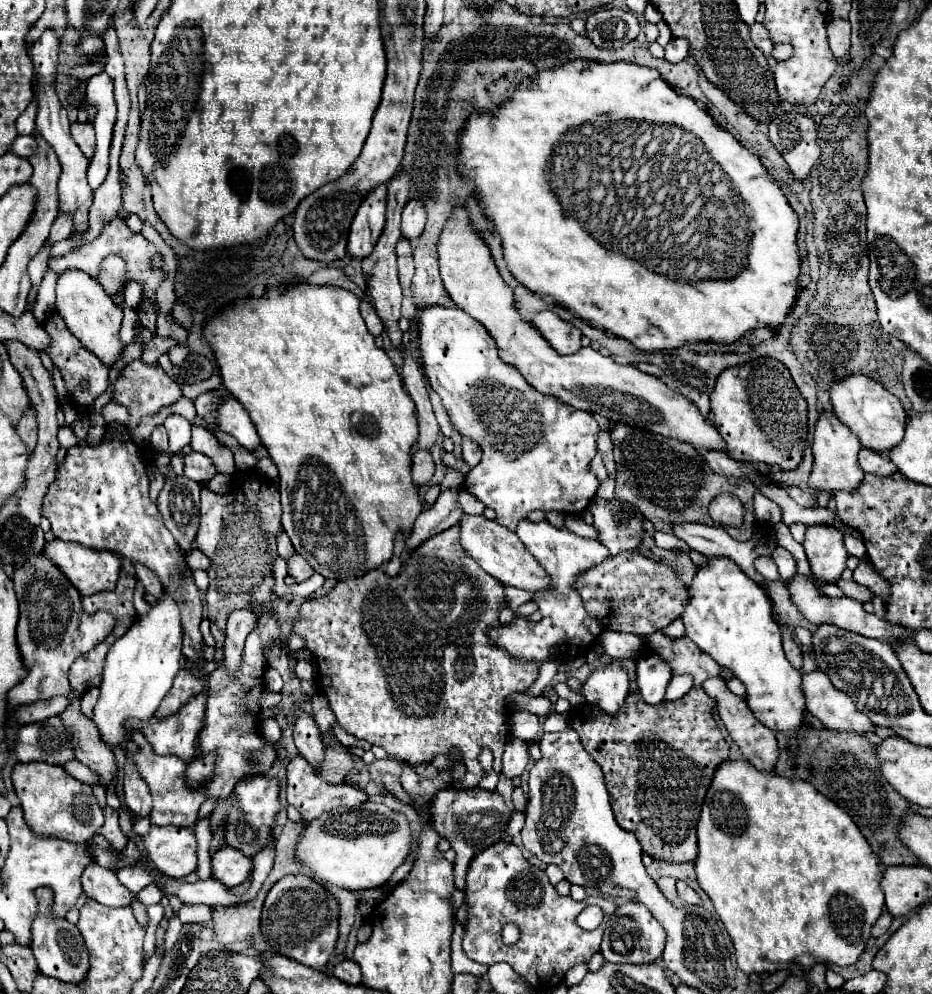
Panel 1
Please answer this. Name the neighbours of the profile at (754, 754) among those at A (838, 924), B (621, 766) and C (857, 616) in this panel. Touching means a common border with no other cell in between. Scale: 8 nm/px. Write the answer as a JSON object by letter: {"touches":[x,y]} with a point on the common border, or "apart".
{"A":{"touches":[756,767]},"B":{"touches":[708,696]},"C":"apart"}

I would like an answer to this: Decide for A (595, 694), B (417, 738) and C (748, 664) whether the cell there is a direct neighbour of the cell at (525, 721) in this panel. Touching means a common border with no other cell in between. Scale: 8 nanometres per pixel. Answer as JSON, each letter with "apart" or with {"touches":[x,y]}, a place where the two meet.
{"A":"apart","B":{"touches":[508,723]},"C":"apart"}

